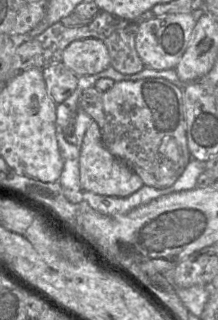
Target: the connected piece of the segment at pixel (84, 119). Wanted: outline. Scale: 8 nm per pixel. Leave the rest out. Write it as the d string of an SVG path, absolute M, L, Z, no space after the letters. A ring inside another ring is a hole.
M109 66L106 70L98 74L84 75L78 77L77 89L73 92L73 94L69 98L67 98L64 102L56 106L56 139L58 142L60 155L64 163L62 174L58 182L63 188L67 188L71 190L81 190L80 169L79 169L80 151L86 130L89 127L90 123L93 121L93 119L79 107L79 98L81 97L83 91L89 87L94 87L96 81L101 78L109 78L112 79L114 82L118 82L118 81L137 81L140 79L157 78L157 77L168 80L177 87L182 88L183 91L183 87L185 86L185 84L180 81L175 69L158 71L145 67L139 73L132 75L124 75L118 72L117 70L115 70L112 66Z

